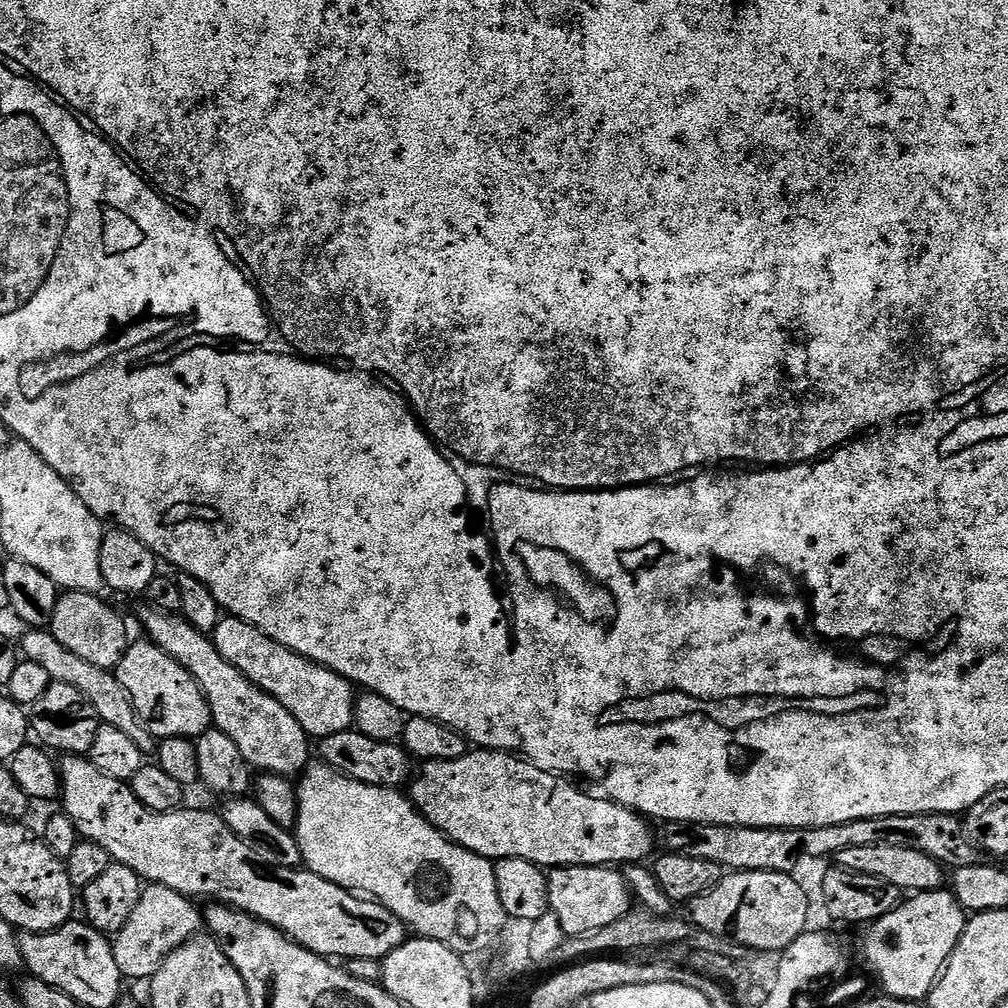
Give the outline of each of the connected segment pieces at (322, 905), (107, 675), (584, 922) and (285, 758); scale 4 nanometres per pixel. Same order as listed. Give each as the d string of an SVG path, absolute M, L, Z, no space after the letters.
M65 755L63 759L59 761L58 767L60 769L60 796L62 797L62 801L64 800L62 811L71 818L83 839L98 842L98 846L102 846L102 850L106 850L112 855L115 863L130 866L130 870L134 870L140 875L141 881L147 882L148 884L161 884L189 898L212 896L208 898L222 904L227 904L230 908L238 908L241 912L250 914L254 918L258 918L262 922L274 926L279 932L283 932L289 940L295 940L296 943L301 944L303 948L309 948L312 952L316 952L319 956L325 958L337 958L336 956L340 956L339 959L341 961L346 961L350 958L374 958L375 960L383 961L385 956L389 956L399 944L404 943L406 939L405 924L403 924L391 910L386 906L382 906L376 900L365 898L363 895L355 892L350 892L347 888L338 886L334 882L326 882L326 878L322 878L318 874L307 870L301 870L300 868L273 868L271 866L259 868L258 865L251 864L251 860L254 860L252 848L245 840L240 840L232 833L230 826L226 826L223 815L216 813L215 816L212 812L203 812L200 808L188 808L189 806L175 808L172 812L152 812L148 808L144 808L142 802L138 802L138 798L132 792L131 783L119 780L118 778L110 778L106 774L102 774L102 770L98 770L98 766L94 766L91 760L84 756Z
M28 628L25 633L25 636L18 640L18 648L23 659L38 662L38 666L42 666L42 670L46 670L46 674L50 674L55 683L74 686L74 690L82 693L90 702L90 706L94 706L97 716L103 723L114 726L114 730L122 730L122 734L127 734L130 742L134 742L134 746L138 746L141 752L148 754L153 751L154 738L144 729L128 691L120 684L115 671L90 666L90 662L78 658L78 654L70 654L70 650L66 650L66 646L62 646L62 642L54 638L51 630Z
M612 866L553 868L547 873L548 906L561 922L565 937L585 936L618 922L633 911L634 897L623 875Z
M144 606L140 612L140 624L145 628L147 639L159 646L170 658L174 658L196 679L200 693L206 698L212 712L212 723L226 738L234 741L234 746L242 750L242 758L253 769L273 772L289 778L299 777L308 767L308 743L310 737L304 727L274 699L269 692L263 692L222 654L218 654L215 643L205 633L199 632L183 615L162 612L159 608Z

